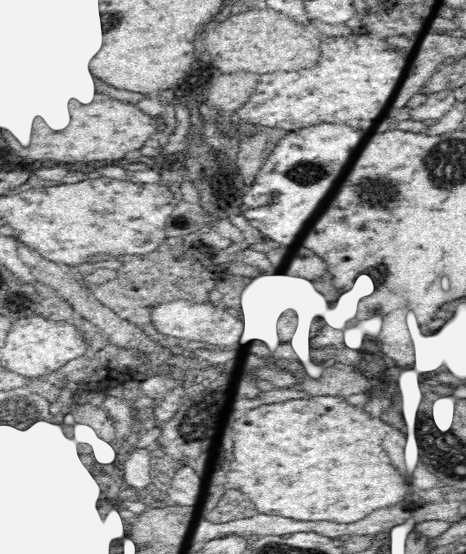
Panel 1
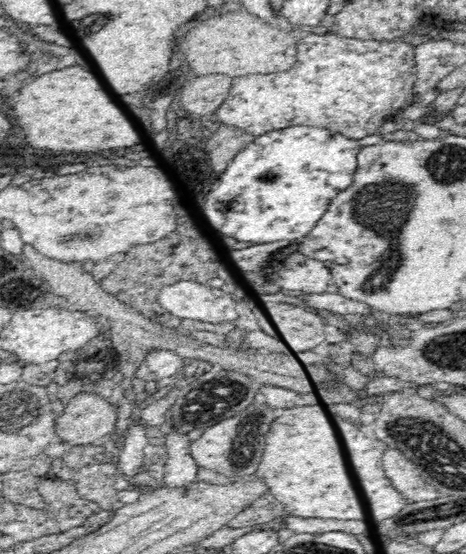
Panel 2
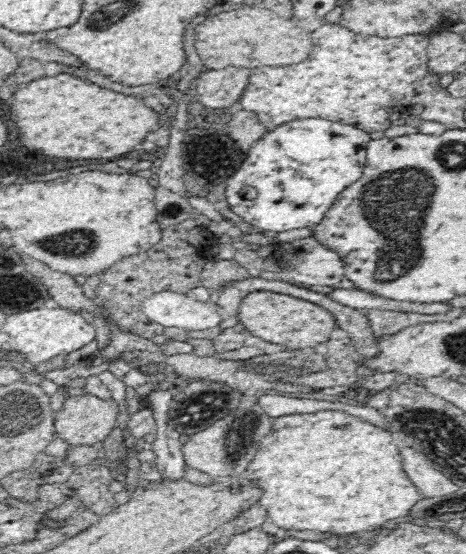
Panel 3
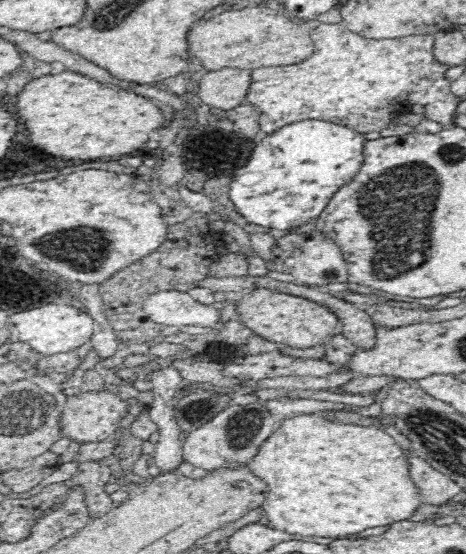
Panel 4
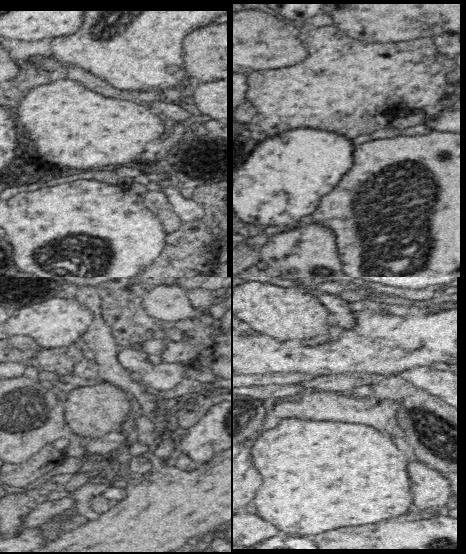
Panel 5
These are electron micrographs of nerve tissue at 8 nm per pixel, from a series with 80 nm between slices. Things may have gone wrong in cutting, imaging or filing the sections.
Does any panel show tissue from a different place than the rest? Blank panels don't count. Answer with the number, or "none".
none

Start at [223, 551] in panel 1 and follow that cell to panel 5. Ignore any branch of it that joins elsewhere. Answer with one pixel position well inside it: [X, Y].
[245, 529]

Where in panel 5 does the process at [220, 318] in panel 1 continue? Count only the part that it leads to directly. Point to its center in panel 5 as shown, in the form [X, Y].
[169, 303]

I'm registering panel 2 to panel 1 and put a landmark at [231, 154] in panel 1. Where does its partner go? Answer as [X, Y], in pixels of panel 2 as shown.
[198, 157]

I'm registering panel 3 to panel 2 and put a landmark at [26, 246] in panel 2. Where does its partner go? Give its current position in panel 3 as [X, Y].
[19, 250]

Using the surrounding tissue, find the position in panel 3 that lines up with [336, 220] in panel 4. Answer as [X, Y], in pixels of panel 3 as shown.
[336, 220]

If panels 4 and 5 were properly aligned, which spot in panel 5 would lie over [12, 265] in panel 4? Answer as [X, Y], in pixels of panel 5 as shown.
[6, 276]

